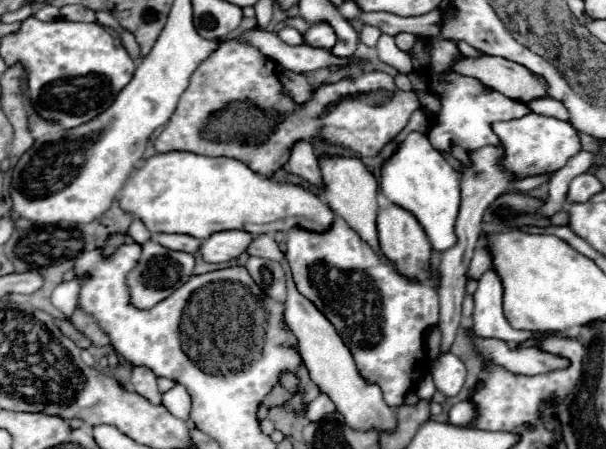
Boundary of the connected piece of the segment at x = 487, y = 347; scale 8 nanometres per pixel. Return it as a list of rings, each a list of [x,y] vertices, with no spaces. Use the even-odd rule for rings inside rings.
[[[473,337],[477,351],[485,357],[485,361],[493,361],[511,373],[537,375],[553,369],[563,369],[569,365],[563,357],[555,357],[549,353],[541,353],[539,349],[515,349],[505,341],[497,339],[477,339]]]

